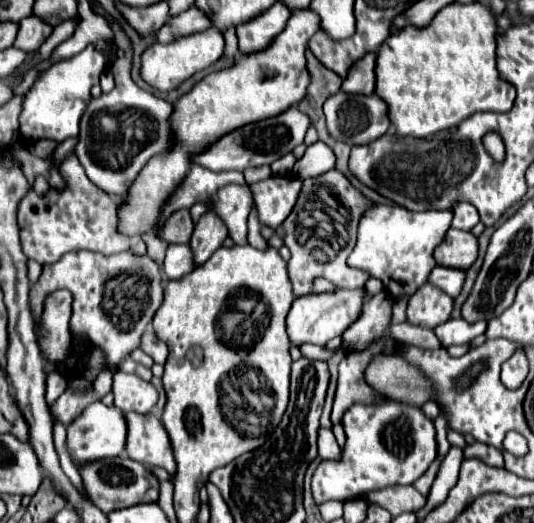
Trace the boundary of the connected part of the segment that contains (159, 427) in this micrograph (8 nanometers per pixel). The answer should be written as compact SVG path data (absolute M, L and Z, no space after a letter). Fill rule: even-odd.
M126 414L128 422L128 456L136 462L162 466L170 476L176 476L176 460L164 424L154 414Z

